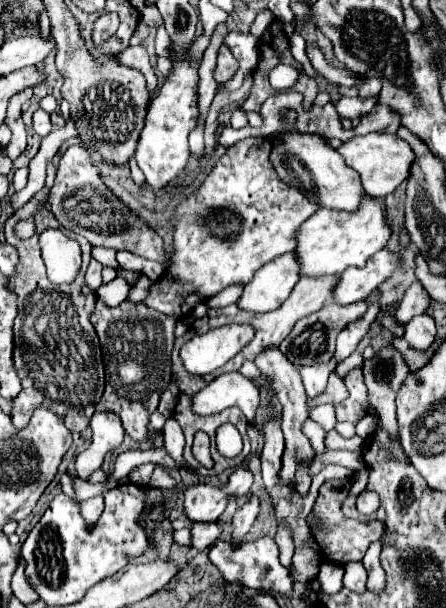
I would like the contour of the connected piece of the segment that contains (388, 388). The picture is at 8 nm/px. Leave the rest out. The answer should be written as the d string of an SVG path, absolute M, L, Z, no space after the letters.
M384 346L376 352L374 358L364 360L362 366L364 384L368 388L368 402L384 418L382 428L388 430L390 436L398 438L398 424L396 424L396 392L400 384L404 384L410 368L404 356L392 346Z

